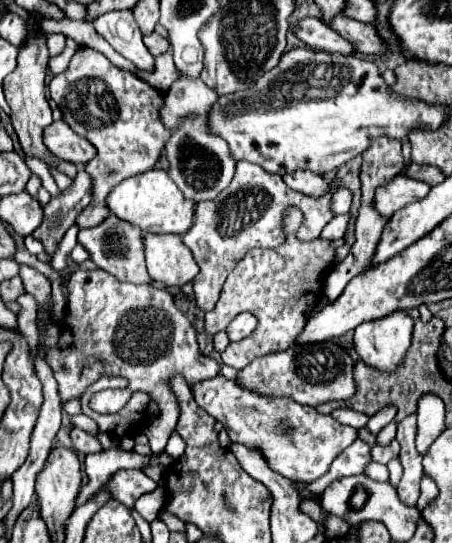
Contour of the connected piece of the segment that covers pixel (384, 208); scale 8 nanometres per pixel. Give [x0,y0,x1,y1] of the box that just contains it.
[374,174,432,218]

